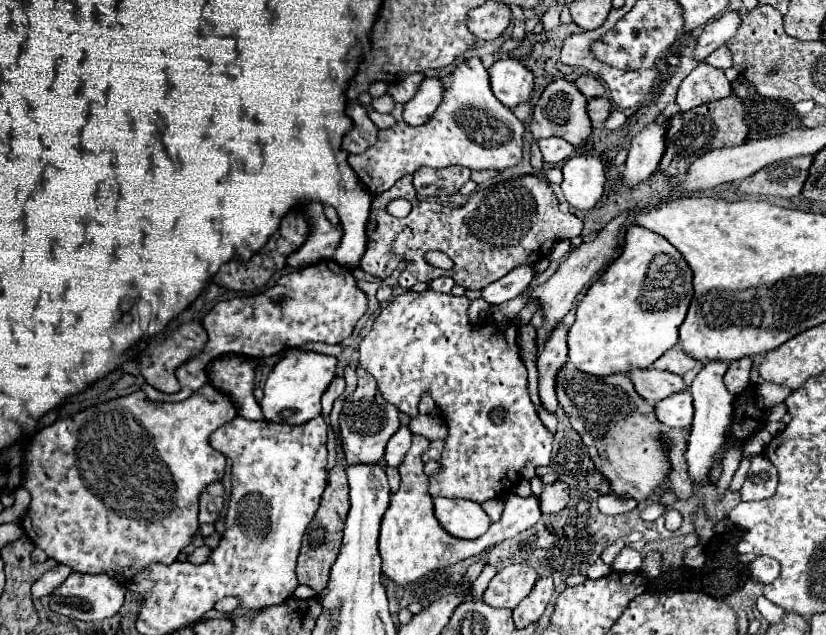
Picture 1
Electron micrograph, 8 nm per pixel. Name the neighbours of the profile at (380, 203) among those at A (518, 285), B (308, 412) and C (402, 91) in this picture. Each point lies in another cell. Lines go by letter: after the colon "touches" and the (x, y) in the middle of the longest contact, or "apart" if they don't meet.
A: touches (508, 272)
B: apart
C: apart

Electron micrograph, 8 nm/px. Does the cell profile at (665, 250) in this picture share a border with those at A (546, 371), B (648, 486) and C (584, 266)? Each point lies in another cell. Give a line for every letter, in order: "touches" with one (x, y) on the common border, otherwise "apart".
A: touches (567, 345)
B: touches (594, 374)
C: touches (608, 265)

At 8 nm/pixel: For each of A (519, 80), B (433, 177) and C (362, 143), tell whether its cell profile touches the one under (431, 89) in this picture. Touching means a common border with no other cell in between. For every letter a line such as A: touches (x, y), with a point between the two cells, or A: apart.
A: apart
B: apart
C: apart

